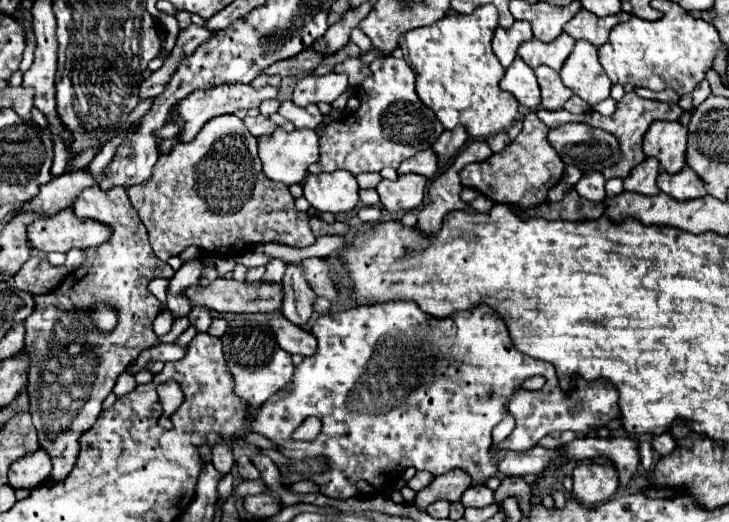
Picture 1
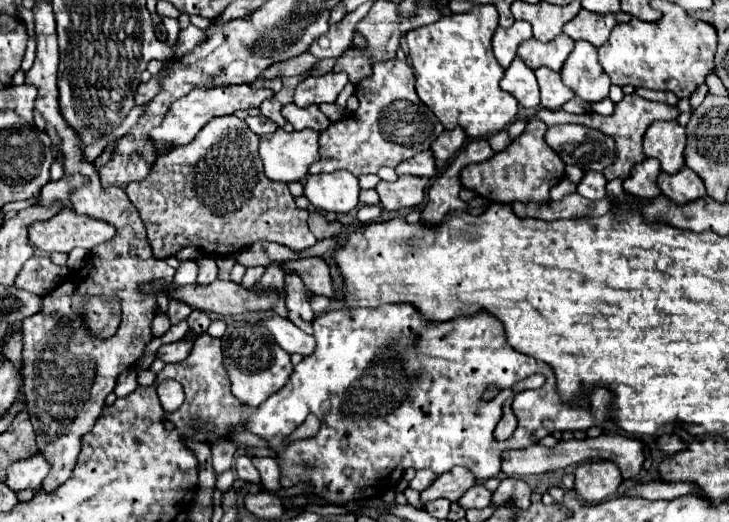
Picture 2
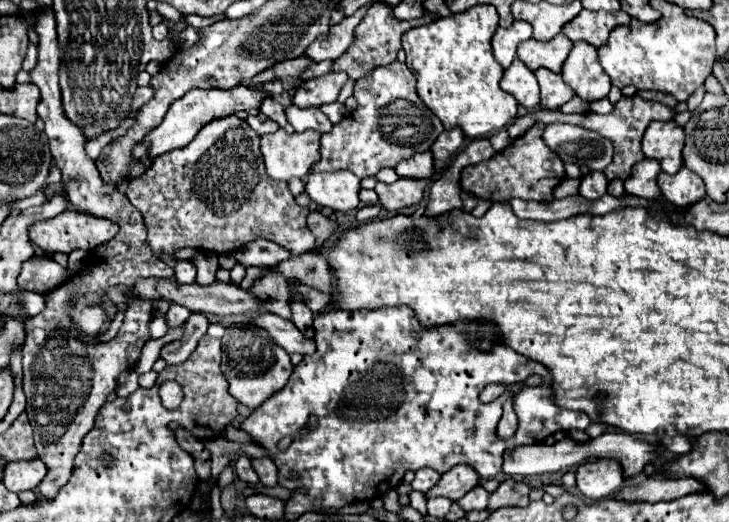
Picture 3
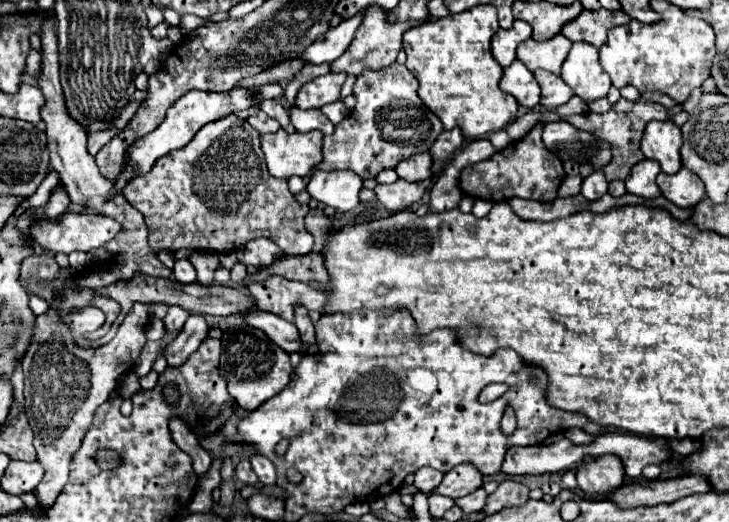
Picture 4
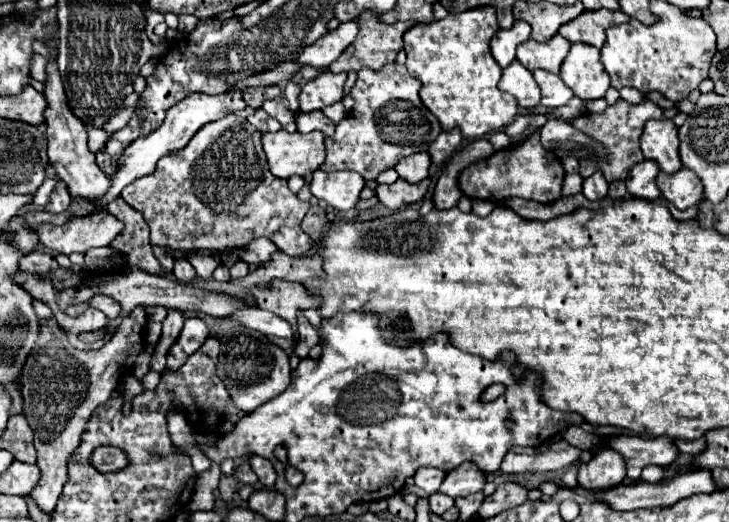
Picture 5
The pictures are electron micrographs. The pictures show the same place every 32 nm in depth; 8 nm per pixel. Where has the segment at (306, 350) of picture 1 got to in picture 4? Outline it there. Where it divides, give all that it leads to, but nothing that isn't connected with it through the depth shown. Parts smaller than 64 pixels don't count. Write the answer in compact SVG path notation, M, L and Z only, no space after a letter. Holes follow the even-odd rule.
M262 310L244 312L244 320L250 328L262 330L274 344L284 348L288 354L298 352L300 338L298 338L298 328L292 322L286 322L284 318Z

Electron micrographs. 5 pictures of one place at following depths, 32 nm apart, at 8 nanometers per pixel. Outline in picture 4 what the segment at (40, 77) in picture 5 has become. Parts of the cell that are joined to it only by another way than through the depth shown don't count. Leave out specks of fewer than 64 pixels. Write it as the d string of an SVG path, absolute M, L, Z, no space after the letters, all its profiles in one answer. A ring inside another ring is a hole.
M32 50L30 52L30 56L28 56L28 66L26 66L28 70L28 74L30 76L34 76L34 78L40 78L40 70L42 70L42 56L40 56L40 52L36 52L36 50Z

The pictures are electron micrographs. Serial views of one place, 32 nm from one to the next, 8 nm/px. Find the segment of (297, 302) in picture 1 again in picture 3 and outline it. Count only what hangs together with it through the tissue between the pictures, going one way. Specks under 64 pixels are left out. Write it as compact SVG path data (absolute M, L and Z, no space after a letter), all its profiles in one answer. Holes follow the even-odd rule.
M294 296L290 306L292 306L292 322L298 326L298 330L306 338L312 338L314 330L312 330L312 312L310 312L310 308L298 296Z

